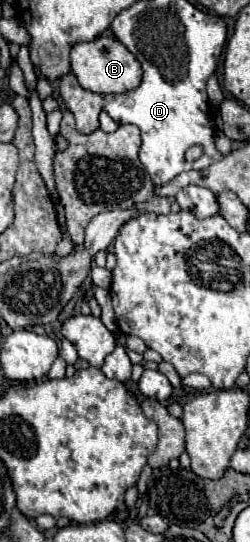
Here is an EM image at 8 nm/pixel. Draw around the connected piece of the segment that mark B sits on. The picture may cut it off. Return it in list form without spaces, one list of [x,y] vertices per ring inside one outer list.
[[[98,36],[92,42],[80,42],[72,48],[72,72],[76,74],[82,88],[96,94],[122,94],[140,86],[142,66],[136,56],[116,38]]]

